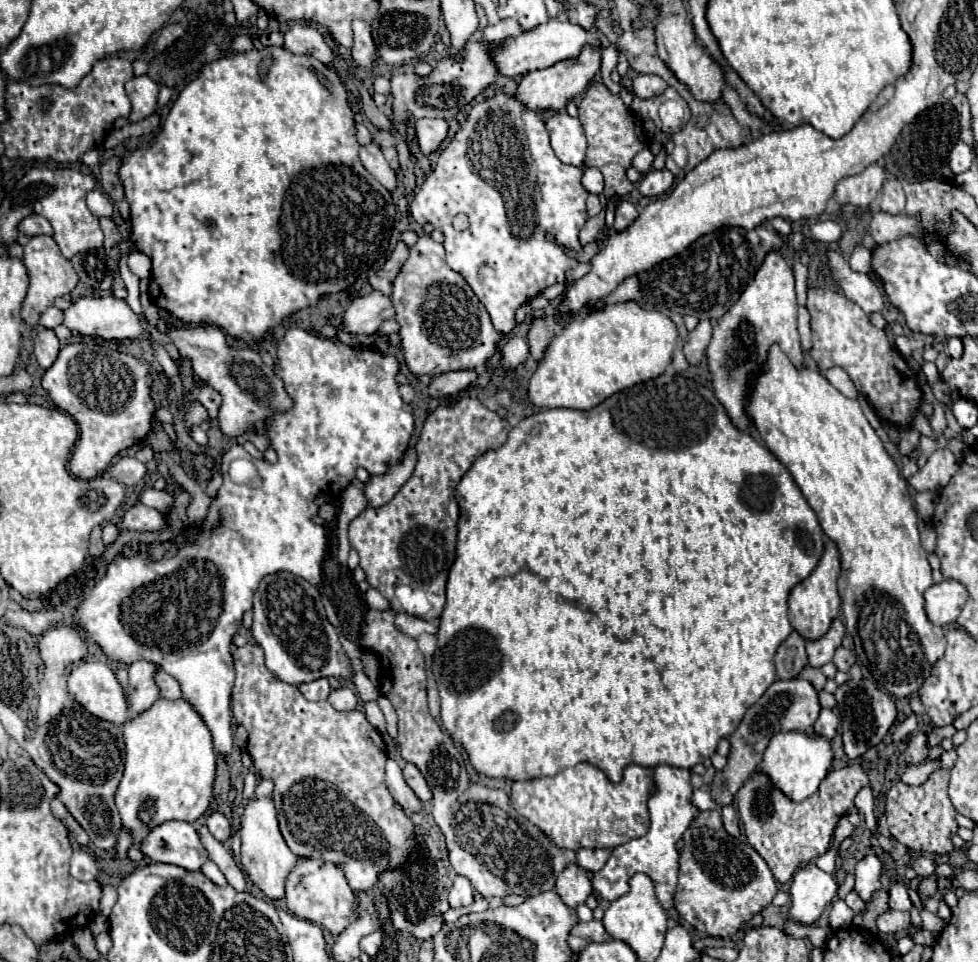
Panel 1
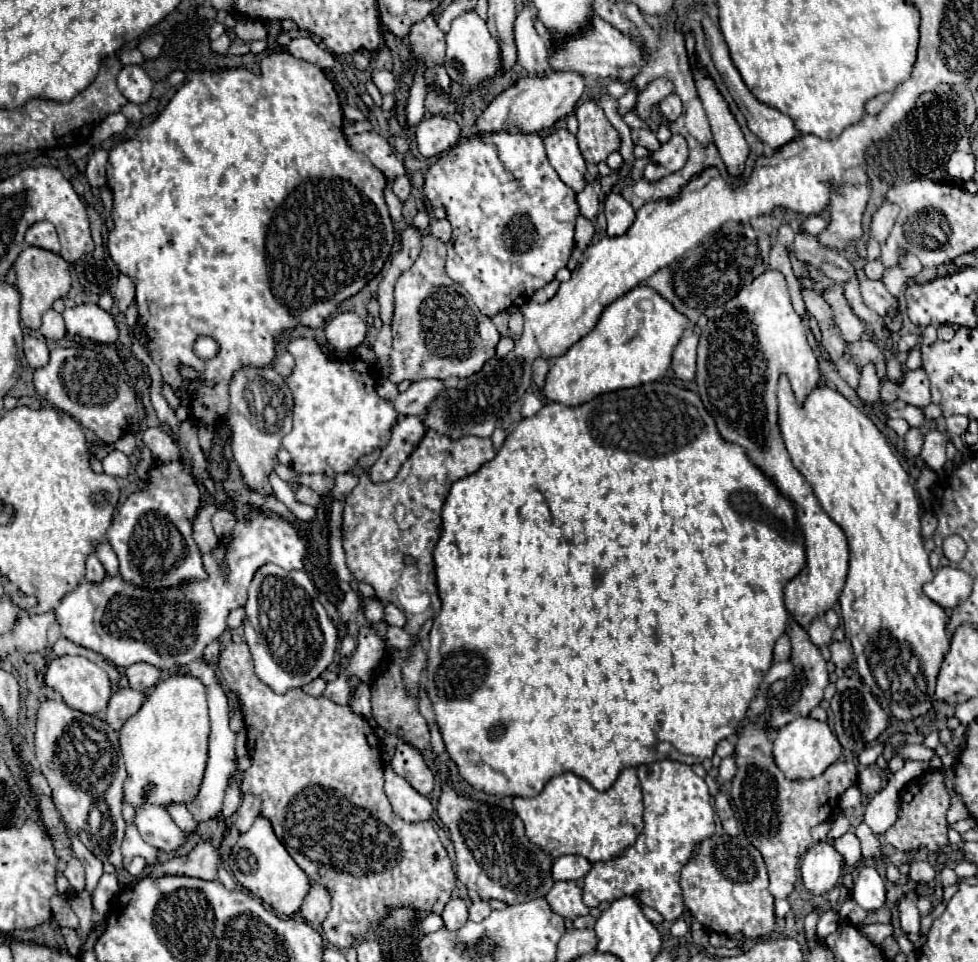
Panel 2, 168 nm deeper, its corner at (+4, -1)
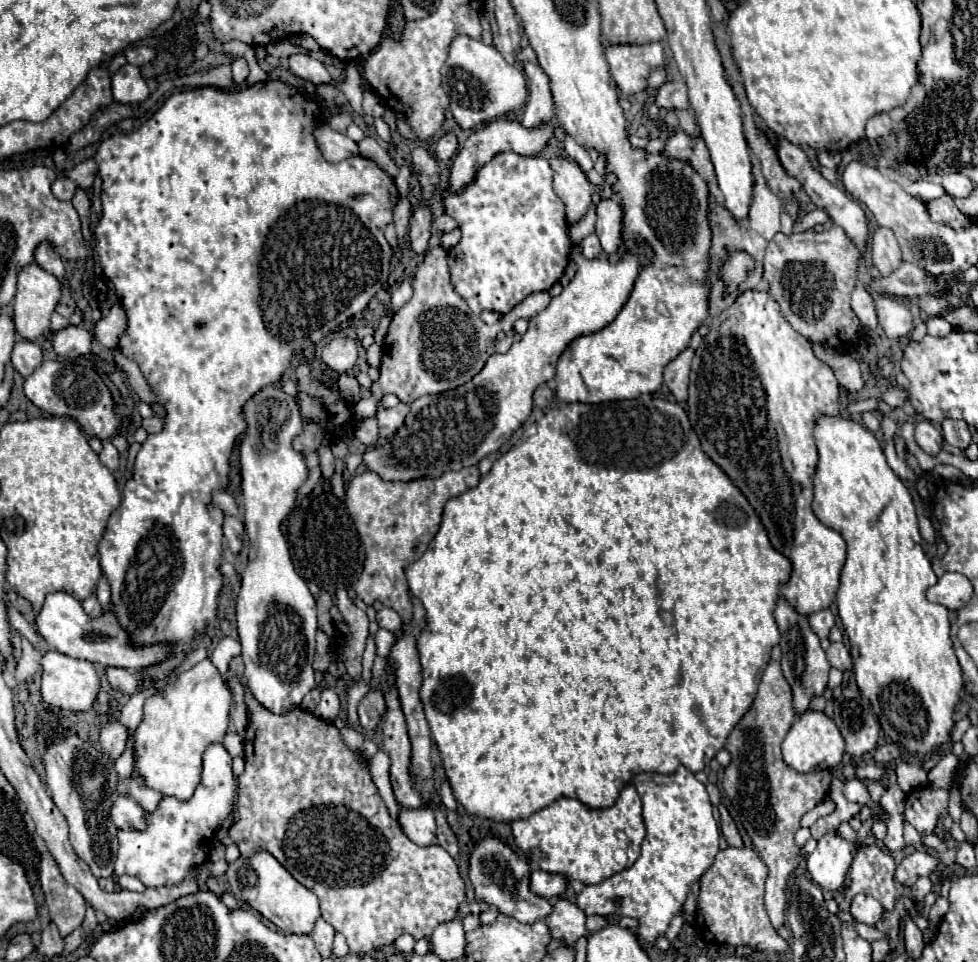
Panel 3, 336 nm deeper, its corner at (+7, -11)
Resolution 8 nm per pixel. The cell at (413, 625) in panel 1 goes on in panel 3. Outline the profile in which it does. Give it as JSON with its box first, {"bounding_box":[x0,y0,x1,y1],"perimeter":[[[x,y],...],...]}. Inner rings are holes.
{"bounding_box":[376,607,402,633],"perimeter":[[[384,607],[384,609],[380,609],[380,611],[376,613],[376,621],[378,621],[378,625],[380,625],[382,629],[388,629],[388,631],[392,631],[392,633],[396,633],[396,631],[402,627],[402,621],[400,621],[398,613],[396,613],[394,609],[388,609],[388,607]]]}

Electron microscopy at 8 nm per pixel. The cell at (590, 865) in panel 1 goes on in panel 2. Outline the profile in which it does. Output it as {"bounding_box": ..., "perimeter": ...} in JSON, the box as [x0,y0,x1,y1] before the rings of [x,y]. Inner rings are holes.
{"bounding_box":[551,855,591,881],"perimeter":[[[563,855],[563,857],[553,859],[551,877],[555,881],[577,881],[577,879],[585,877],[589,869],[591,869],[591,863],[585,857]]]}

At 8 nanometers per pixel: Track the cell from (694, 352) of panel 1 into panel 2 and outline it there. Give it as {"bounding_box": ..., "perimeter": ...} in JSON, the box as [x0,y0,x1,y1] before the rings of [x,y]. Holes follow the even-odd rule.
{"bounding_box":[673,333,699,381],"perimeter":[[[687,333],[681,337],[679,345],[673,351],[673,371],[681,381],[693,381],[695,379],[695,359],[697,359],[697,341],[699,337],[695,333]]]}

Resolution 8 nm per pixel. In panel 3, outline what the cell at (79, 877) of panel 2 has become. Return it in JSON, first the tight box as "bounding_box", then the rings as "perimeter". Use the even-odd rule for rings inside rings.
{"bounding_box":[40,851,86,937],"perimeter":[[[48,851],[40,857],[40,885],[46,897],[50,919],[58,925],[60,933],[66,937],[70,931],[82,925],[86,901],[76,887],[64,881]]]}

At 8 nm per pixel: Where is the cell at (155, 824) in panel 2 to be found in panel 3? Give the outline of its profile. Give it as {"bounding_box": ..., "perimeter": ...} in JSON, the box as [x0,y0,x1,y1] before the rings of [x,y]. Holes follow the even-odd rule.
{"bounding_box":[112,795,148,831],"perimeter":[[[116,795],[112,797],[114,805],[112,805],[112,819],[116,823],[118,829],[122,831],[144,831],[148,825],[146,819],[146,811],[132,799]]]}

